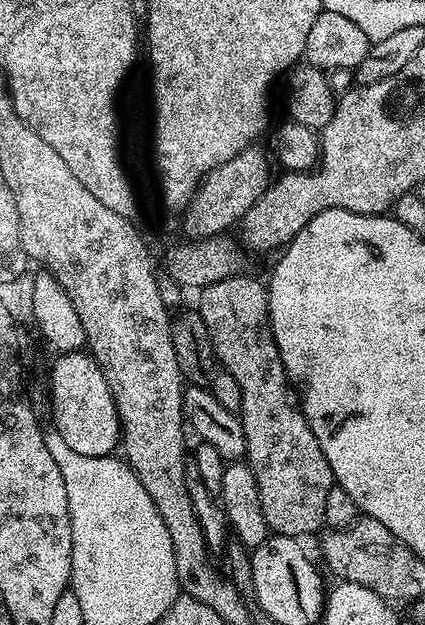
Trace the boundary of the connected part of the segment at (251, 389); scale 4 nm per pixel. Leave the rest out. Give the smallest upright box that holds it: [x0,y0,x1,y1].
[199,276,335,539]

